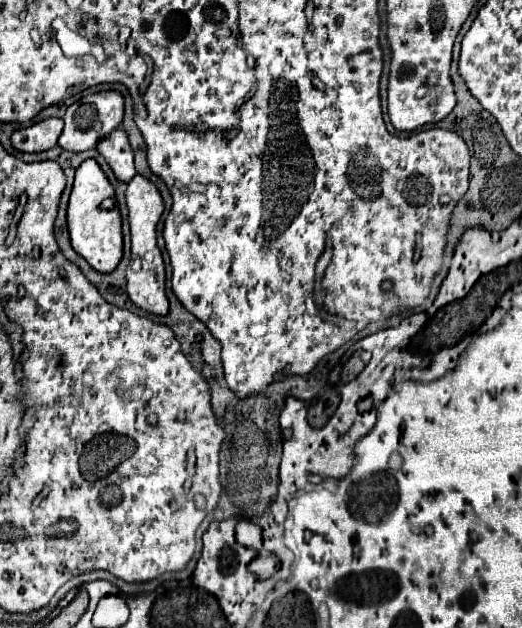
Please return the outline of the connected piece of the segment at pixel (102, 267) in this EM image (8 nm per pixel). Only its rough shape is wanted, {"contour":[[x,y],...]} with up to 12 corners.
{"contour":[[95,159],[77,167],[71,245],[99,273],[123,255],[115,189]]}

